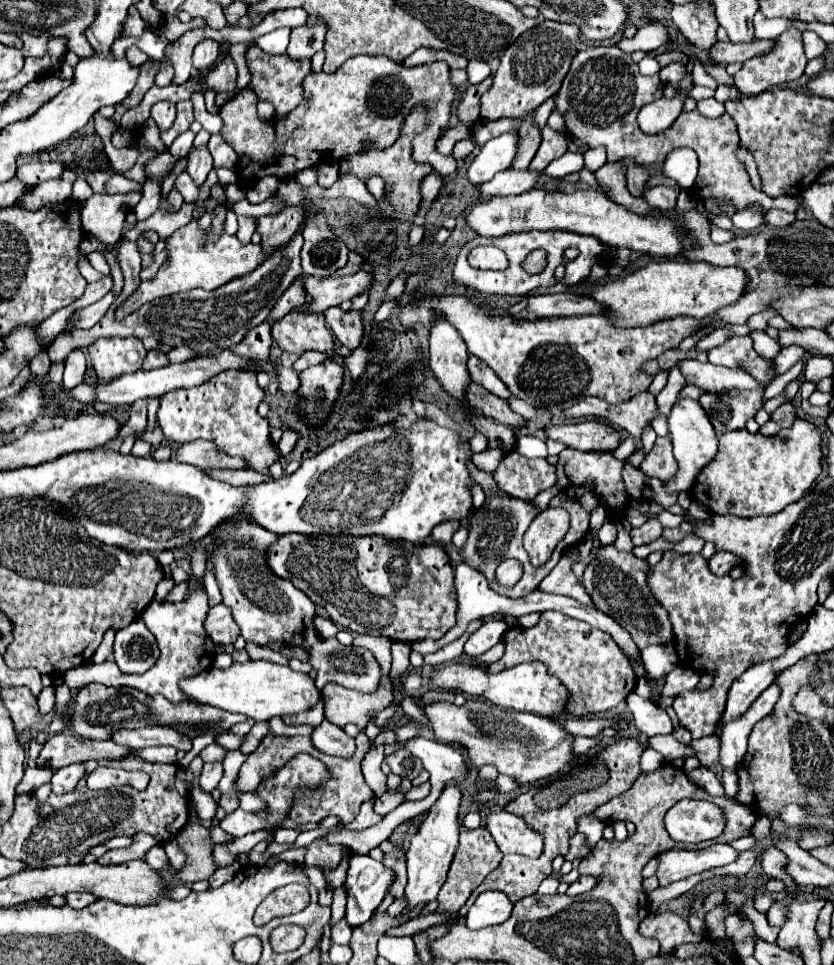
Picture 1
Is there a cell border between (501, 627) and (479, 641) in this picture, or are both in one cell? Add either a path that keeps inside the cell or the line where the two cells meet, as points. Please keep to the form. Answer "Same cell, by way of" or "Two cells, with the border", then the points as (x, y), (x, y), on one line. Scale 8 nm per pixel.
Same cell, by way of (479, 639)

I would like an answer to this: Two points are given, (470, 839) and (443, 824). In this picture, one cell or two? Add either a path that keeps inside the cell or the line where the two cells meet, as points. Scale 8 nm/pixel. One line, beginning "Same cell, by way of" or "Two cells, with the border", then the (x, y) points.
Two cells, with the border (437, 899), (439, 890), (447, 879), (455, 852), (458, 850), (460, 827), (462, 825)

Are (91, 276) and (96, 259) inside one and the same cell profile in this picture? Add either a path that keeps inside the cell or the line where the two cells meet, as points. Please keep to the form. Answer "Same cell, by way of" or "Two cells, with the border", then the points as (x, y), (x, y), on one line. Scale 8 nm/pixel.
Two cells, with the border (85, 254), (89, 264), (104, 275)

